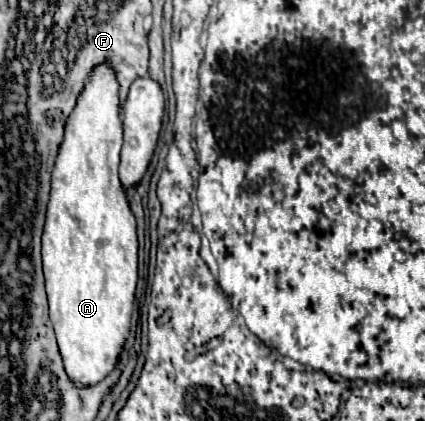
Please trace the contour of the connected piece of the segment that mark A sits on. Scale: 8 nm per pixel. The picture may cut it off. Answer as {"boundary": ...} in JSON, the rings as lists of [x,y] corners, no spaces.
{"boundary":[[[106,64],[96,66],[66,124],[64,144],[60,146],[52,172],[52,192],[42,236],[42,260],[46,294],[50,302],[50,320],[56,332],[64,370],[76,388],[96,386],[114,370],[130,334],[134,308],[138,280],[138,238],[136,220],[118,178],[122,148],[122,116],[118,104],[118,84],[114,72]]]}

